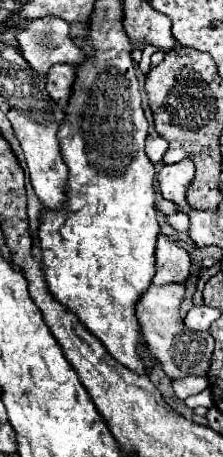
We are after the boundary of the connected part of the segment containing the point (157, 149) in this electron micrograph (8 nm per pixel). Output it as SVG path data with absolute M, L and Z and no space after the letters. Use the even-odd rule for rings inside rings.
M148 135L146 139L146 155L152 163L160 163L164 153L168 149L168 143L160 135Z

